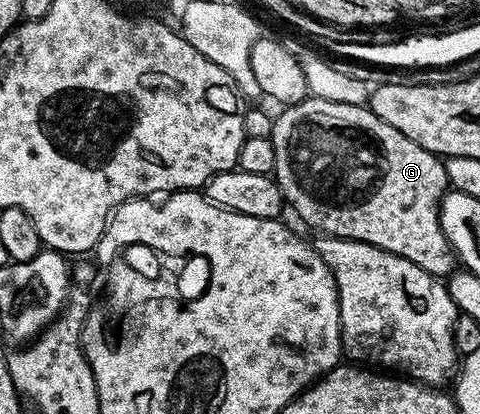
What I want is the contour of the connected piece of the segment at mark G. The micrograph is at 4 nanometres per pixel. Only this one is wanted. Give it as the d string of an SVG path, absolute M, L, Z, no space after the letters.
M309 95L303 101L299 101L297 105L289 105L279 111L281 113L277 112L272 122L271 138L274 143L274 163L276 164L274 176L280 185L280 190L284 192L285 202L310 228L317 229L315 232L320 235L370 243L382 251L390 251L402 259L410 259L410 263L422 267L422 271L426 271L431 277L437 279L447 278L457 268L456 251L446 239L440 226L440 200L450 189L448 176L444 170L444 161L441 158L437 157L435 153L426 151L426 147L418 147L418 143L414 143L414 139L406 139L406 135L402 135L402 131L394 131L394 127L390 127L390 123L382 123L382 119L378 119L378 115L374 115L371 109L364 105L334 103L330 99Z

